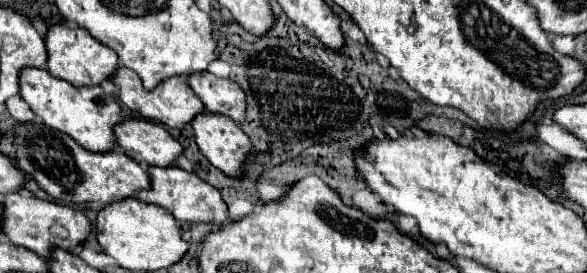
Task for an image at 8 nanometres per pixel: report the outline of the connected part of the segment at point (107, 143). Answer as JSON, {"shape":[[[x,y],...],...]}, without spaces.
{"shape":[[[25,67],[19,75],[19,95],[27,101],[31,111],[51,129],[63,131],[79,145],[91,151],[107,151],[115,147],[113,125],[121,121],[121,107],[113,97],[105,97],[99,85],[75,87],[63,79],[51,77],[47,69]]]}

